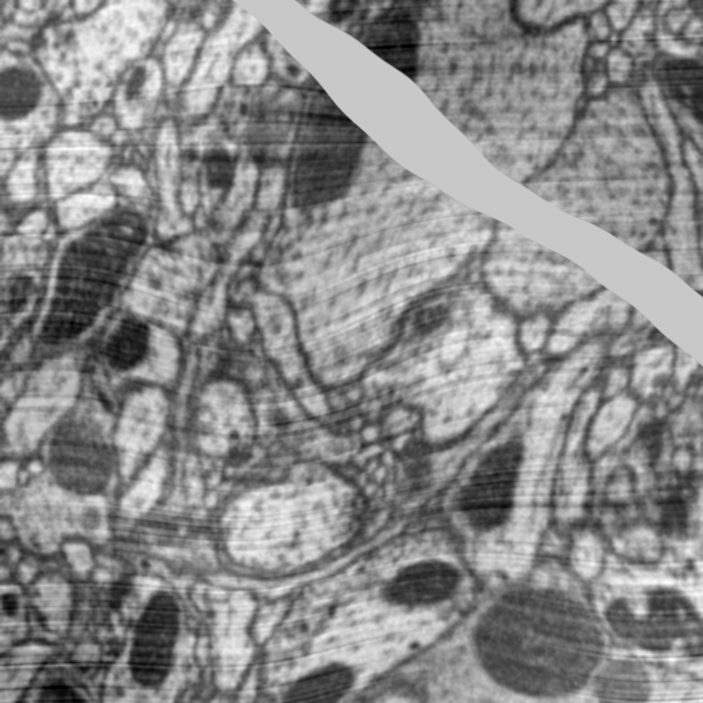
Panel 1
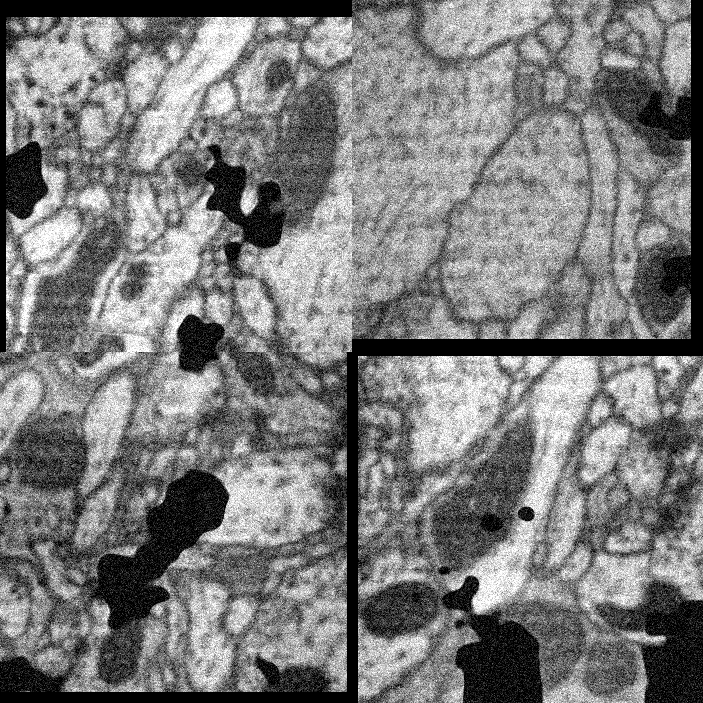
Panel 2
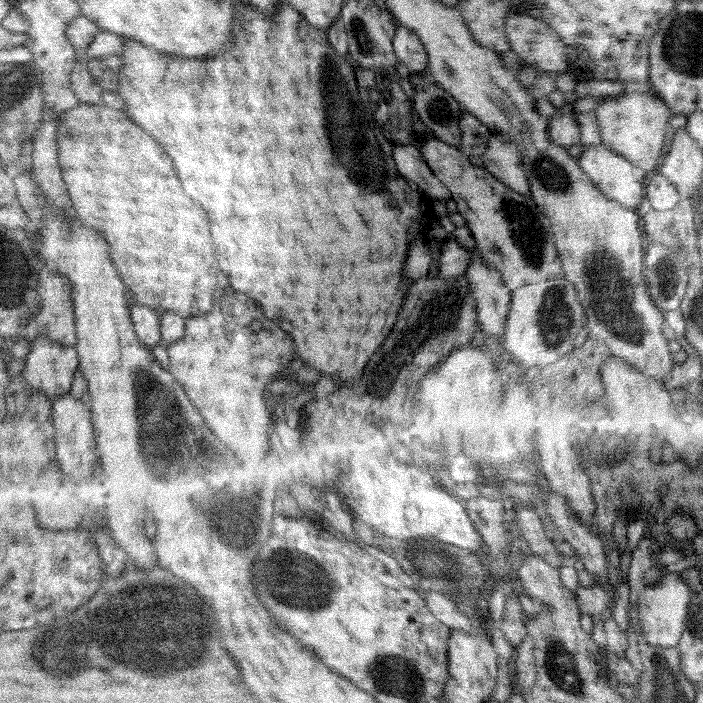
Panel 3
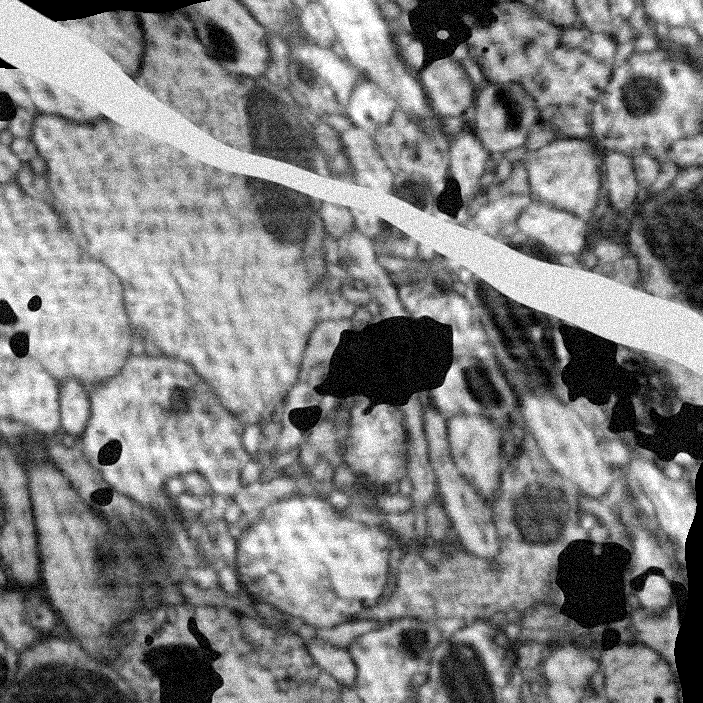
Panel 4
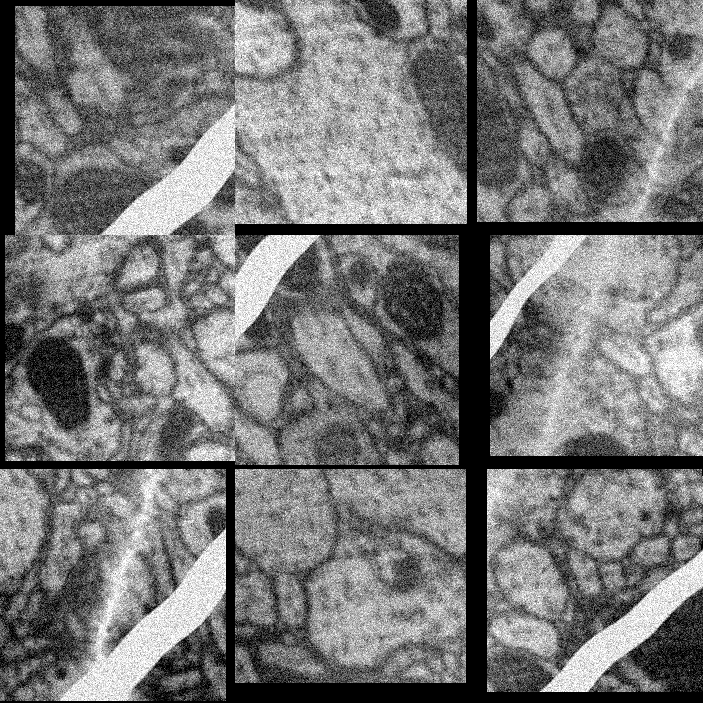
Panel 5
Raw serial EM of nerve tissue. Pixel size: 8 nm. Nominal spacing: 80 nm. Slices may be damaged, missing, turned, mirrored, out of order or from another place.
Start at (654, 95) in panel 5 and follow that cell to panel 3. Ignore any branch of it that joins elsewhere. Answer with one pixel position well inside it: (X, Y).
(503, 162)

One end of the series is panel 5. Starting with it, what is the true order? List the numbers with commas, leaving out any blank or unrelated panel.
5, 4, 1, 2, 3

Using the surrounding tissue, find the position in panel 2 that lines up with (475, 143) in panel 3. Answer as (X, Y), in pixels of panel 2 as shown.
(166, 199)

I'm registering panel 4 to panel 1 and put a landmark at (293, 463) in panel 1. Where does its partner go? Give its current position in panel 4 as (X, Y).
(310, 499)

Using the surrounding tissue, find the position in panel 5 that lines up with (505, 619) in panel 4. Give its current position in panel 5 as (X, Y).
(92, 310)

